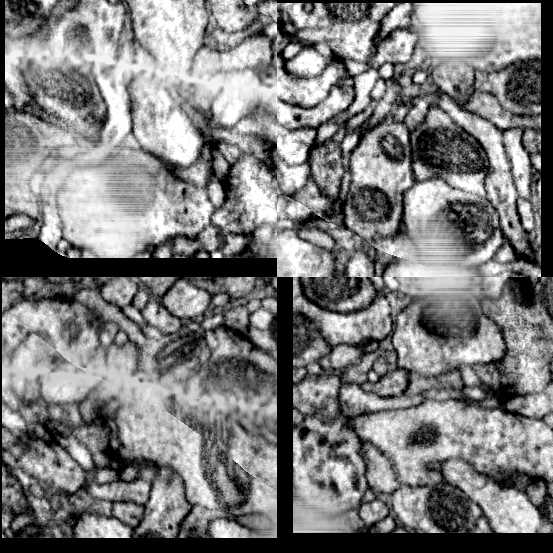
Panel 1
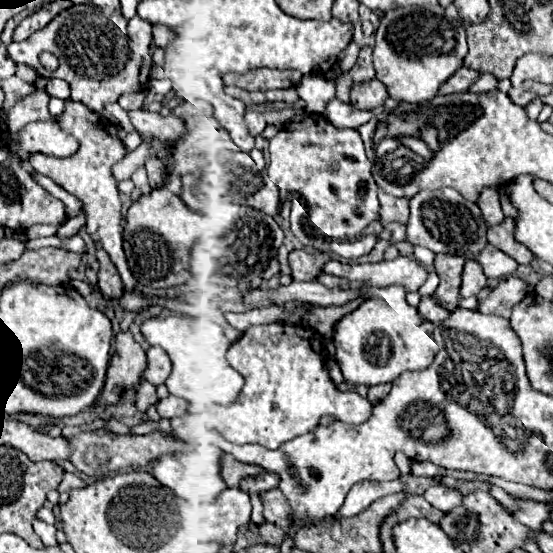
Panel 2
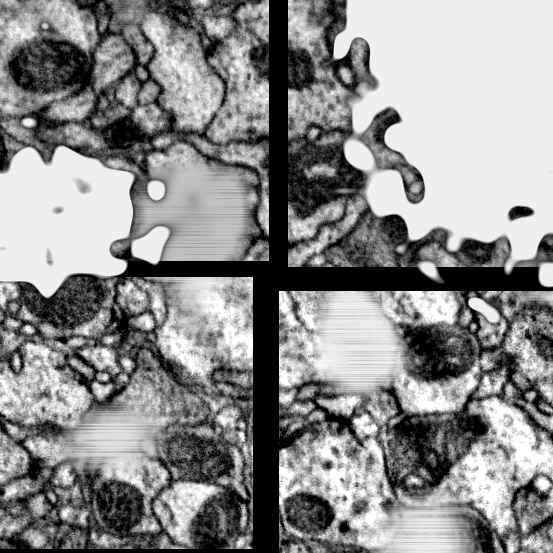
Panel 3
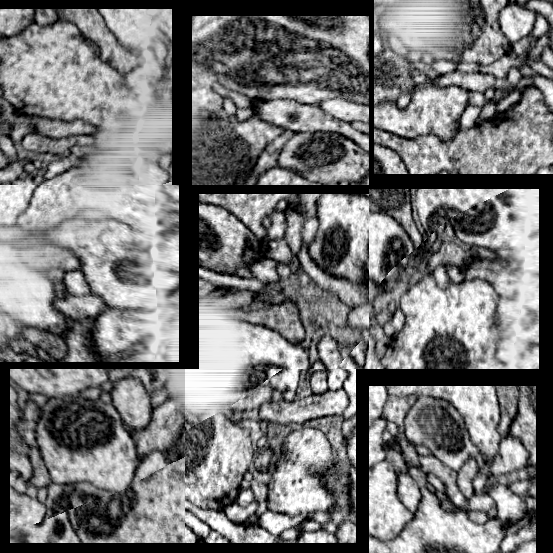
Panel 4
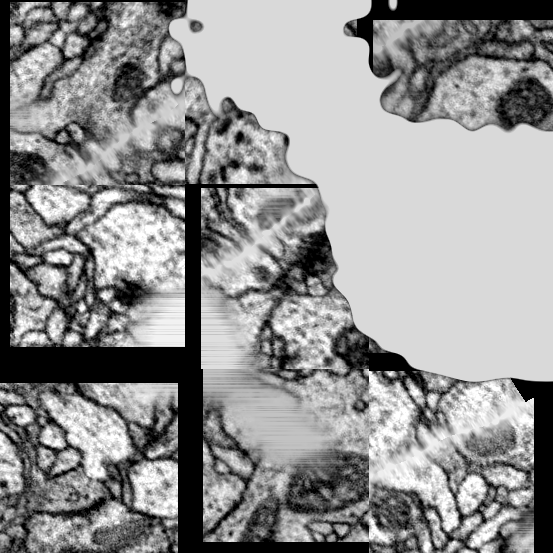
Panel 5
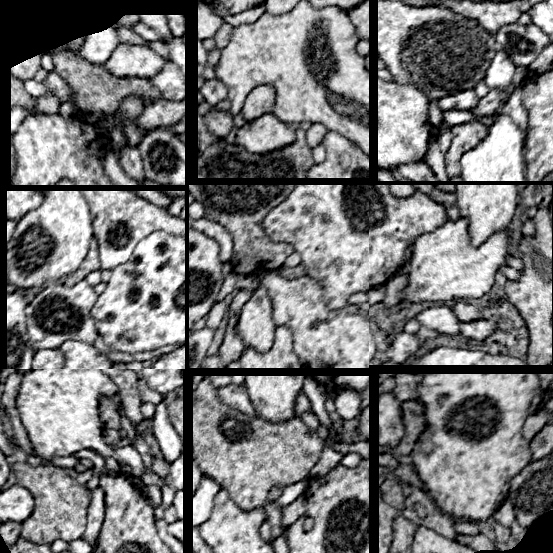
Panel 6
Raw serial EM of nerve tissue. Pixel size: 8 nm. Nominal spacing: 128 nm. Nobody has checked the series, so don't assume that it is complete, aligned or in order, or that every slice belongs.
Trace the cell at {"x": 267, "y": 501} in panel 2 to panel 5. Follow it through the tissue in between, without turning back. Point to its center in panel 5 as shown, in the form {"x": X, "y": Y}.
{"x": 109, "y": 528}

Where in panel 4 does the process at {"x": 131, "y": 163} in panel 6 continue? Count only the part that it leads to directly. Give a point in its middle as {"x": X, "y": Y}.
{"x": 397, "y": 407}

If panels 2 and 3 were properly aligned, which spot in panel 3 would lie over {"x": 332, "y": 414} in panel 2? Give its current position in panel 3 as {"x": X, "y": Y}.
{"x": 330, "y": 128}

